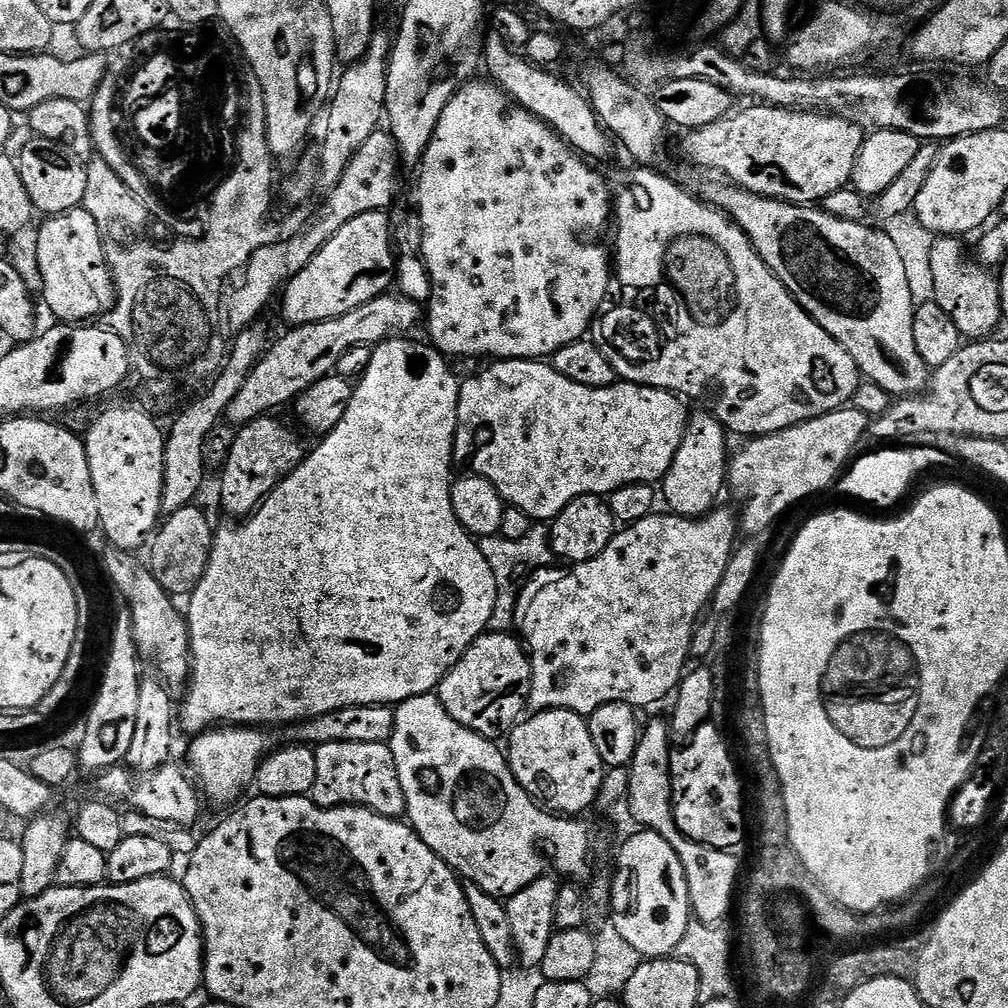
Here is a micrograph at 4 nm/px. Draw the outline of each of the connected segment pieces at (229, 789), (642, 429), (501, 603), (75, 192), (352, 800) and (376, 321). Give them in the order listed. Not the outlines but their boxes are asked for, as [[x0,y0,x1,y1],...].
[[187,726,266,805],[452,360,690,522],[478,524,554,633],[18,139,86,217],[310,742,407,818],[226,294,422,426]]

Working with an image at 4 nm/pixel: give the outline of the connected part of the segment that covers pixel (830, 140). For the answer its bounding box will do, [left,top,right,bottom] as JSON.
[680,106,866,206]

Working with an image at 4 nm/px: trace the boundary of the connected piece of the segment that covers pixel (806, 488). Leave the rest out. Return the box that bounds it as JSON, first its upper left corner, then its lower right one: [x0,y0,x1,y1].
[726,406,870,532]

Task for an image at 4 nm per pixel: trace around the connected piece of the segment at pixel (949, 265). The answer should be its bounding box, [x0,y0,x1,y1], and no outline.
[930,236,1002,342]

